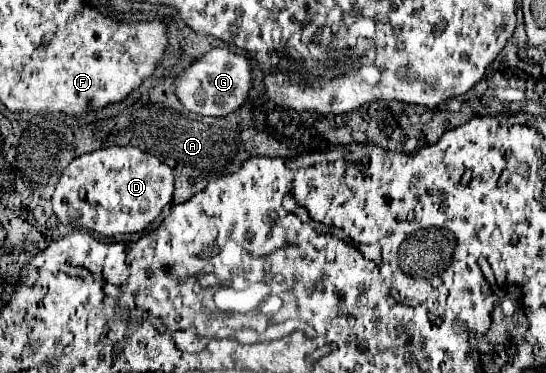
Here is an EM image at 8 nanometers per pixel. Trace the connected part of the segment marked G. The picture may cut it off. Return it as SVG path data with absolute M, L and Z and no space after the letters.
M215 48L207 52L201 60L191 64L177 80L175 92L181 104L201 116L227 116L229 112L243 106L251 92L251 62L243 54L235 54L229 48Z

